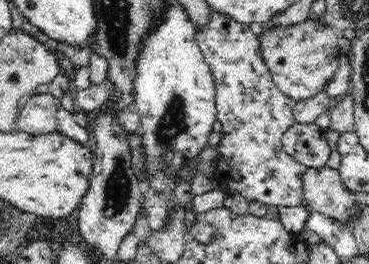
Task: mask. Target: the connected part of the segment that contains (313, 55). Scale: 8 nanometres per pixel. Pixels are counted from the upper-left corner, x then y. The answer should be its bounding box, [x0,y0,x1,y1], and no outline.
[257,20,339,100]

